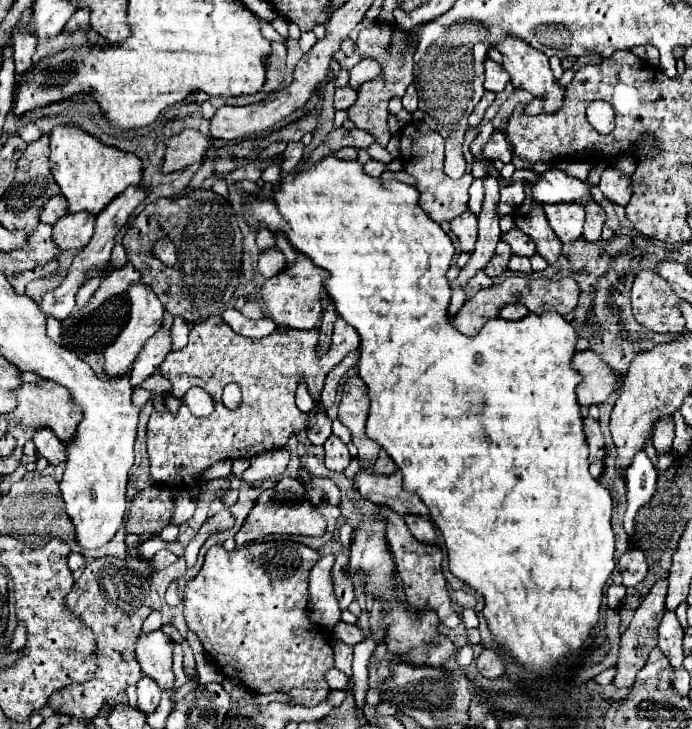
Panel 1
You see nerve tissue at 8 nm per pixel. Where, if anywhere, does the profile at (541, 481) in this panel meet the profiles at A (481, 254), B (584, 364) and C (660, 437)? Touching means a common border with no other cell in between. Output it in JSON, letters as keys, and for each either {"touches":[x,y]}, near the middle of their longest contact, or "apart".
{"A":{"touches":[450,300]},"B":{"touches":[581,379]},"C":"apart"}

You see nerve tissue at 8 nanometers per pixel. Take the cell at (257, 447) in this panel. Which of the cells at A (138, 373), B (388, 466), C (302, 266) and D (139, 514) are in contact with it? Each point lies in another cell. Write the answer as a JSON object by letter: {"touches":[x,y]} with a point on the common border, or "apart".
{"A":{"touches":[163,360]},"B":"apart","C":{"touches":[302,328]},"D":{"touches":[163,486]}}

